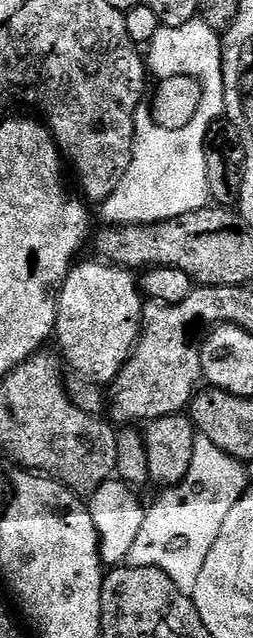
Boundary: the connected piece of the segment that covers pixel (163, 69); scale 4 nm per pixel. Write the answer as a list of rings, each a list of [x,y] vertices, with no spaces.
[[[200,18],[193,19],[178,28],[161,27],[155,39],[149,43],[146,52],[146,69],[154,79],[170,79],[171,76],[191,76],[200,84],[200,102],[195,117],[186,128],[163,128],[153,118],[152,109],[142,108],[135,120],[133,137],[133,159],[129,171],[119,180],[119,188],[103,203],[105,222],[115,226],[146,226],[152,222],[166,222],[187,212],[204,210],[210,205],[209,181],[207,180],[207,156],[205,137],[211,124],[220,121],[225,114],[225,85],[222,72],[222,37]]]

